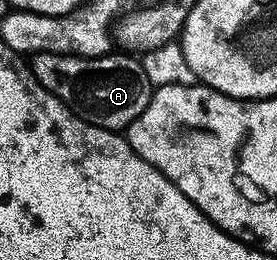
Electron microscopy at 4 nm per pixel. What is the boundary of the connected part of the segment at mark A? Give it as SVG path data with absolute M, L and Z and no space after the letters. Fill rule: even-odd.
M119 51L105 53L102 57L33 53L30 68L37 85L46 87L46 91L53 93L69 111L99 129L127 130L128 124L146 111L154 92L150 79L146 79L143 64Z

